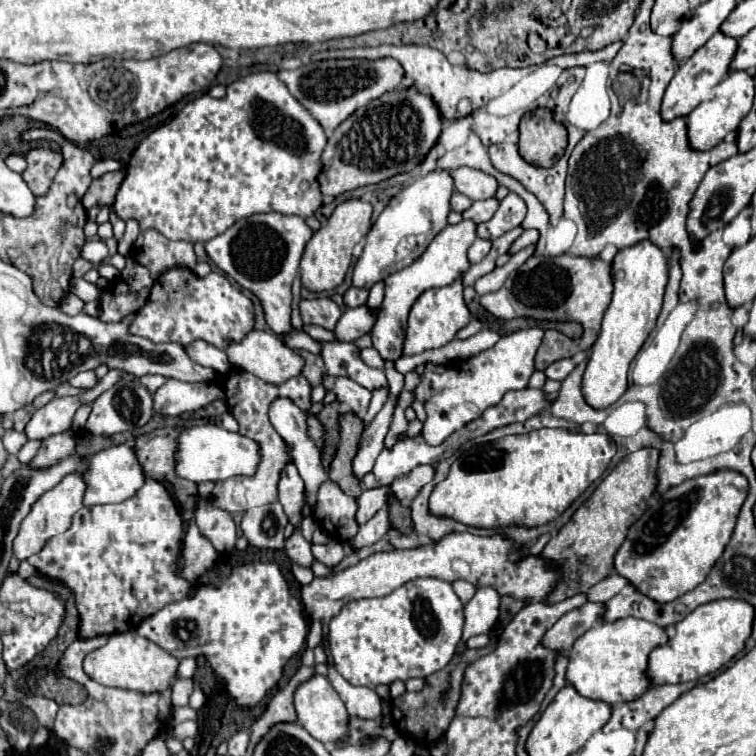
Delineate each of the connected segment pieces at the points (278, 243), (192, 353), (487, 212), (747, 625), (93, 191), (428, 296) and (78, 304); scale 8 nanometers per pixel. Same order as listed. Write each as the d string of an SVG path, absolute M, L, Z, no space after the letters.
M259 213L239 219L225 233L207 241L205 253L213 265L217 265L225 275L235 279L243 289L251 291L259 299L271 331L285 335L293 331L291 283L297 275L303 249L311 235L313 231L305 225L305 221L295 215Z
M197 339L197 341L189 343L185 349L187 349L187 355L189 355L195 363L199 363L199 365L203 365L203 367L211 367L211 369L215 369L215 371L221 373L221 375L227 375L227 373L233 371L231 363L227 361L225 351L213 347L211 343L207 343L207 341L203 341L203 339Z
M493 197L485 199L485 201L473 201L473 205L467 211L463 211L463 219L473 219L475 223L489 221L497 207L499 207L499 201Z
M719 599L715 603L699 605L683 621L675 625L677 633L673 639L669 639L661 647L655 647L649 653L649 663L647 663L649 681L653 685L685 683L685 681L697 681L703 675L719 671L743 649L747 635L751 635L753 617L755 611L751 611L751 605L739 599Z
M113 171L107 173L99 179L95 179L91 183L91 187L87 189L85 197L83 197L83 205L85 207L95 207L95 205L111 205L115 201L115 195L121 187L123 181L123 171Z
M455 279L447 287L439 289L427 289L425 293L419 295L415 305L411 307L409 313L409 323L407 323L407 335L403 343L403 355L417 355L427 349L437 349L447 345L449 341L455 339L457 331L469 323L471 315L469 309L463 301L463 279Z
M69 293L69 295L61 301L61 311L67 313L67 315L77 315L77 313L83 311L83 305L85 305L85 303L83 303L77 295Z

